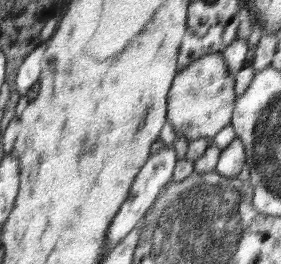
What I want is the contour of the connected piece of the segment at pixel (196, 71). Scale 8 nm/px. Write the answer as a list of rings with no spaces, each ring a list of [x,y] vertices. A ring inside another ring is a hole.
[[[210,53],[178,72],[175,89],[171,89],[171,117],[167,117],[175,137],[183,136],[189,142],[215,137],[223,127],[230,125],[238,100],[236,77],[230,73],[229,64],[221,53]]]

